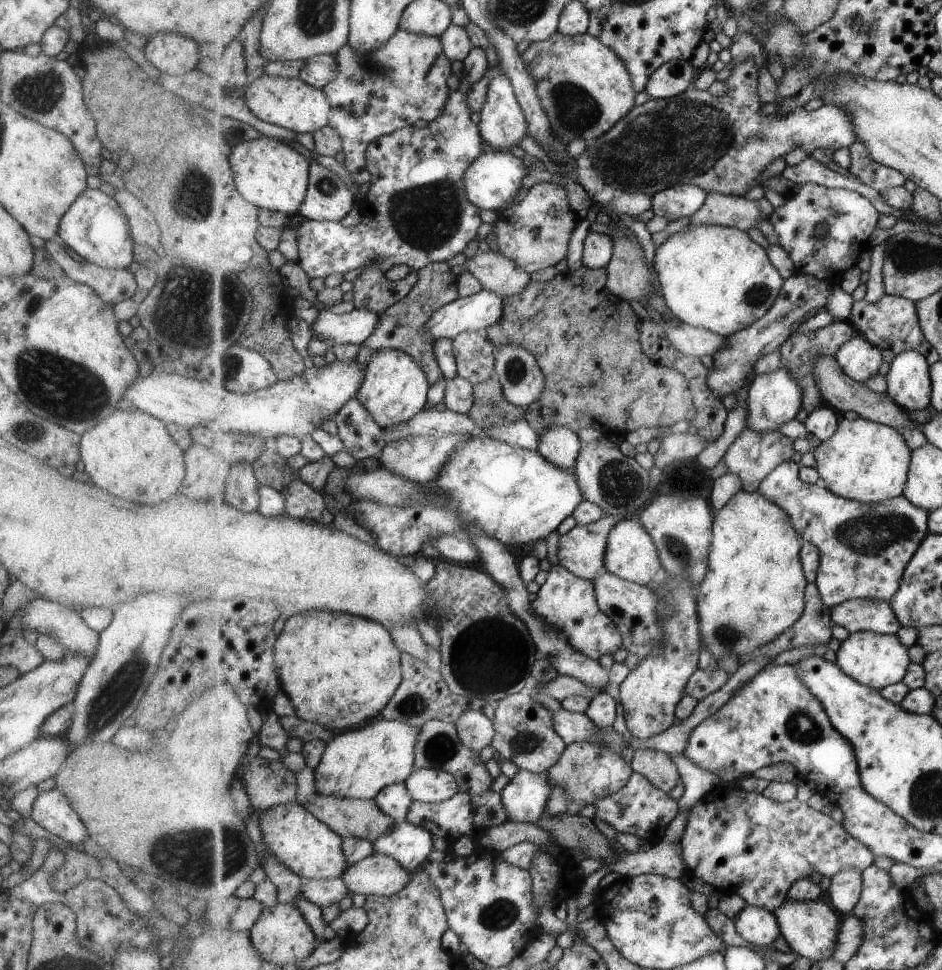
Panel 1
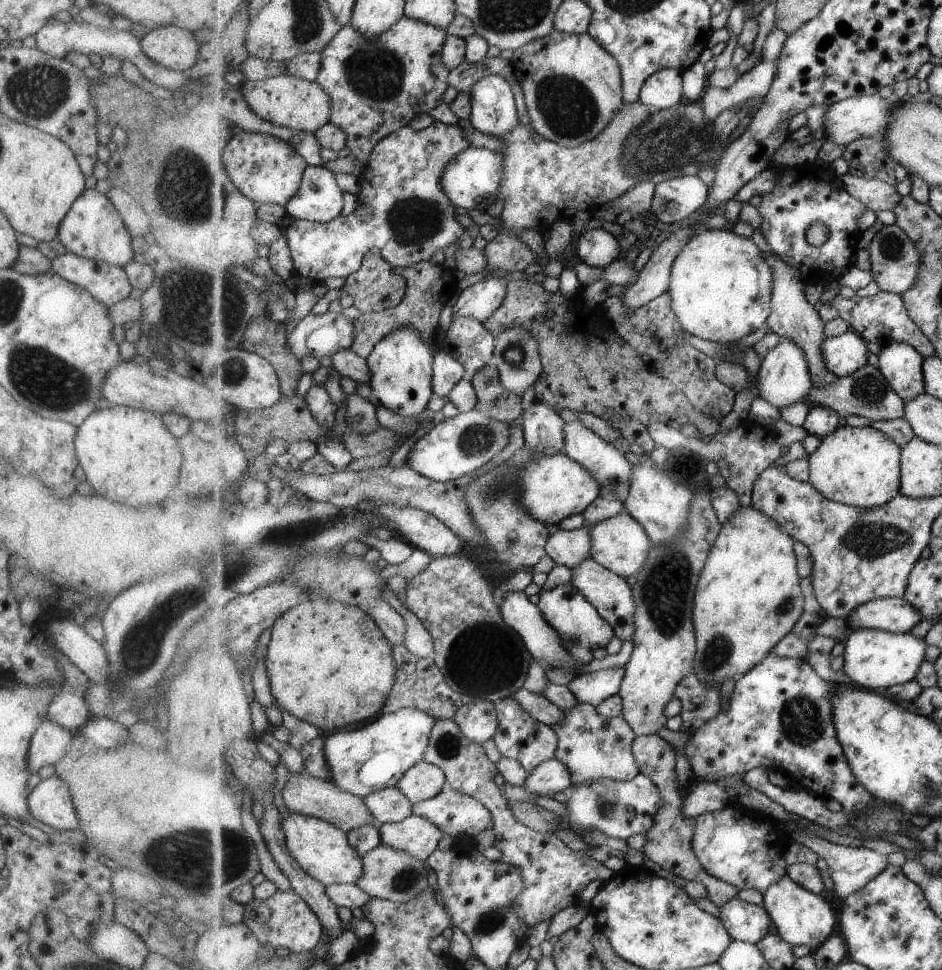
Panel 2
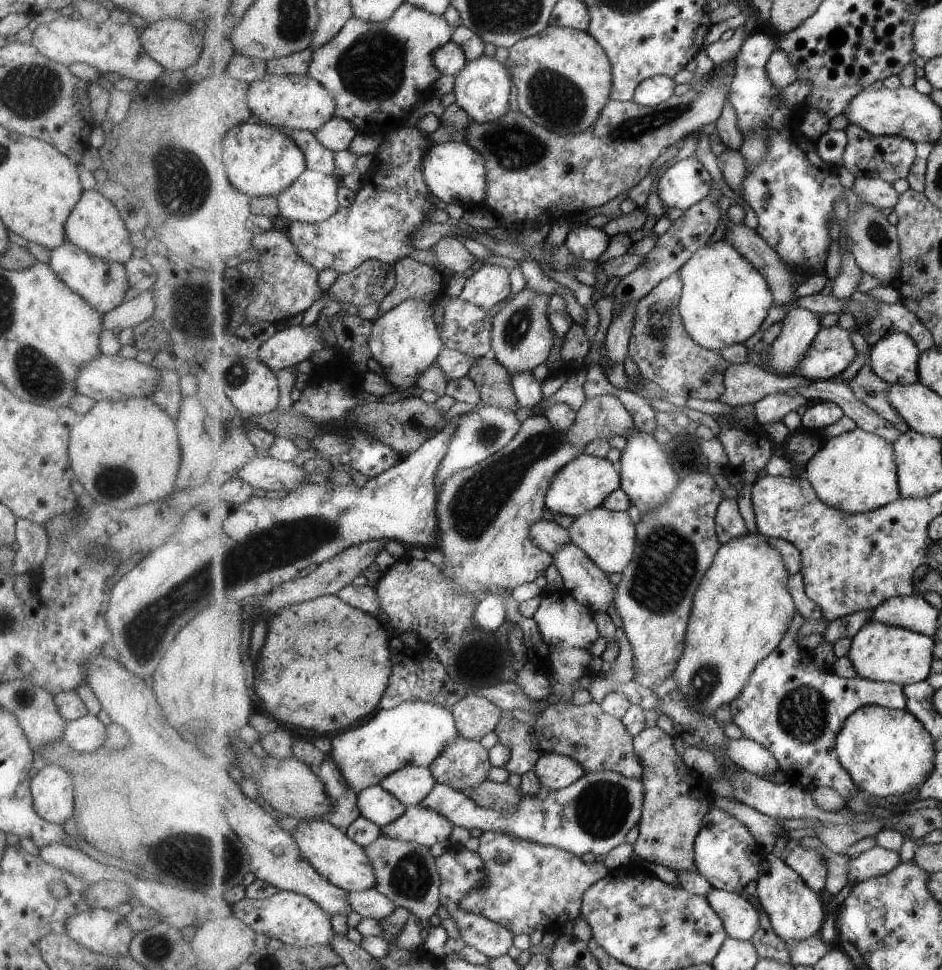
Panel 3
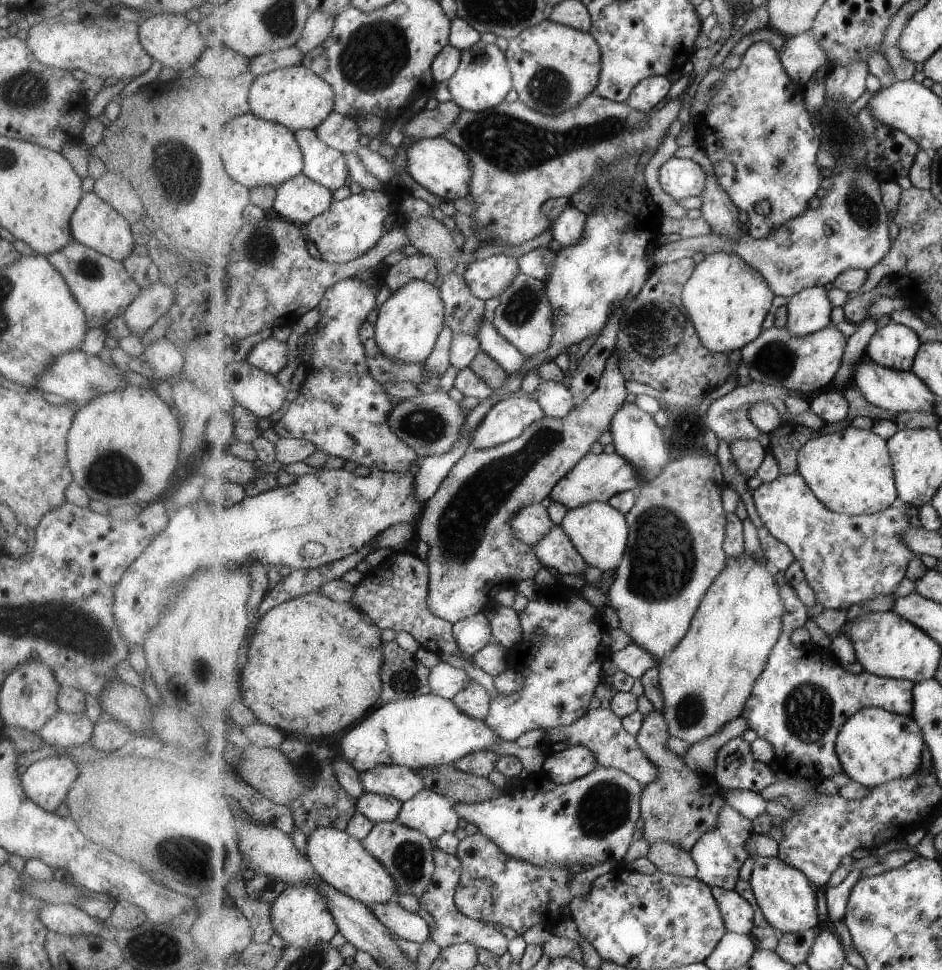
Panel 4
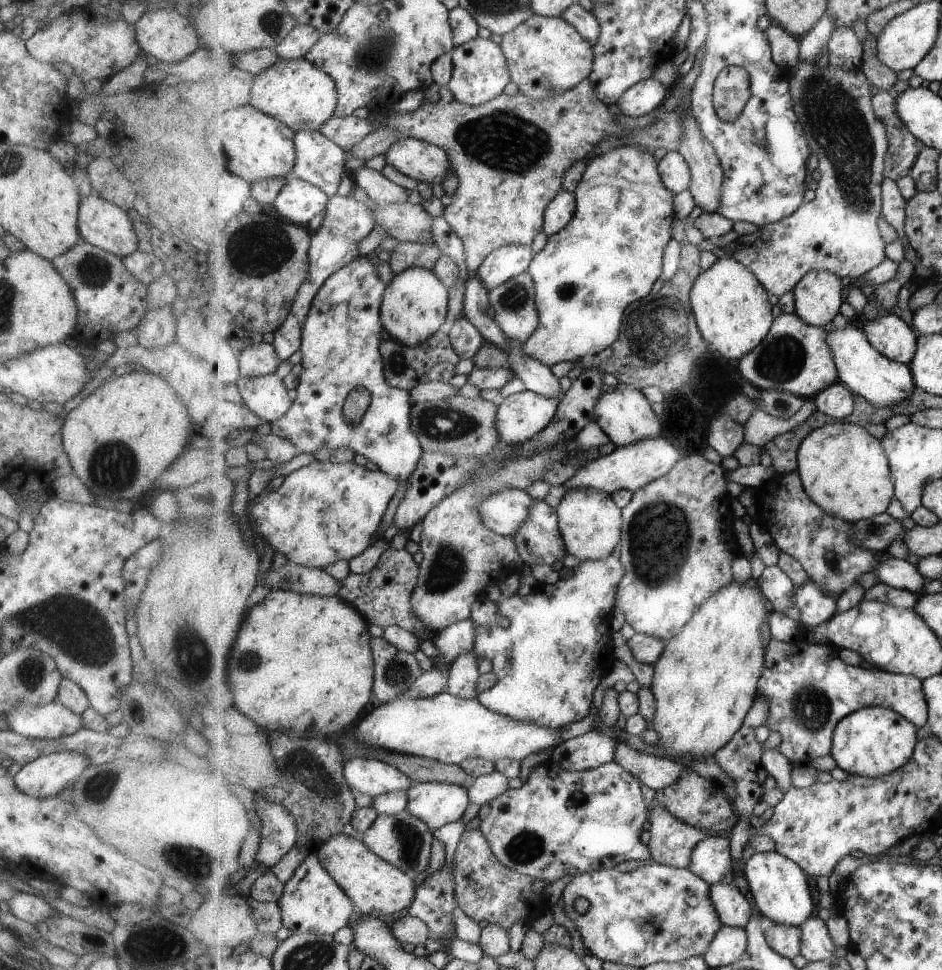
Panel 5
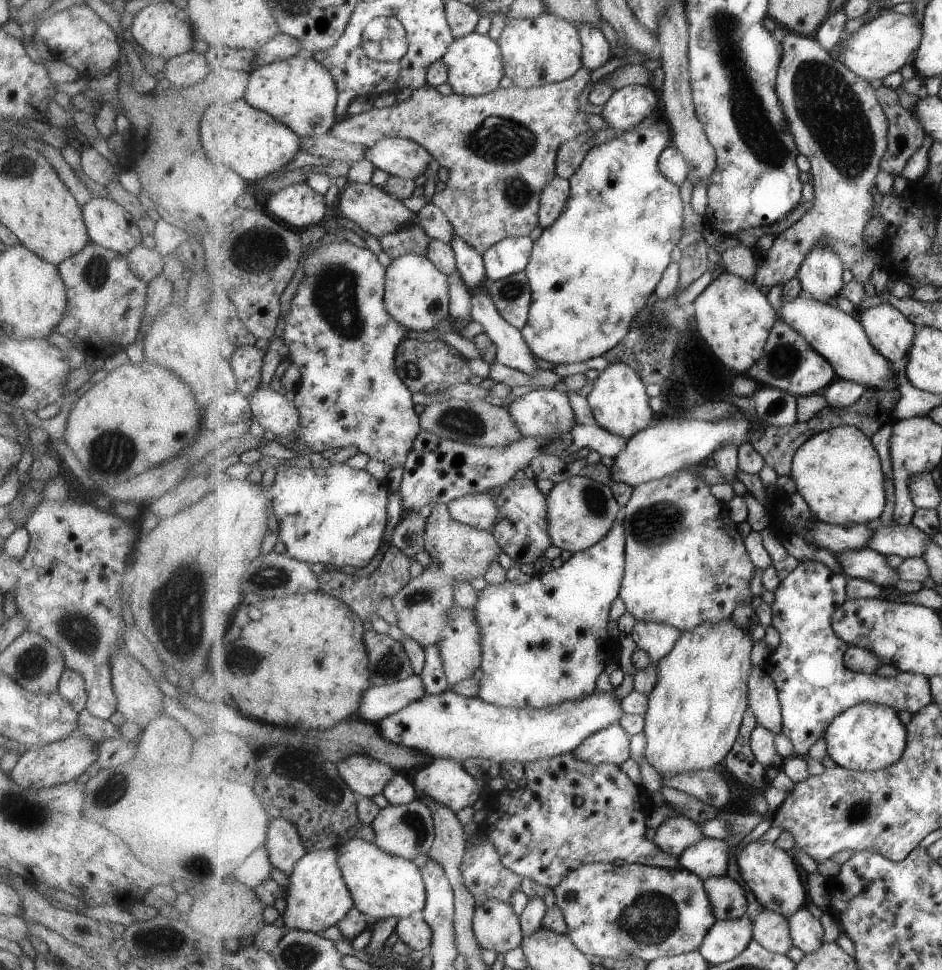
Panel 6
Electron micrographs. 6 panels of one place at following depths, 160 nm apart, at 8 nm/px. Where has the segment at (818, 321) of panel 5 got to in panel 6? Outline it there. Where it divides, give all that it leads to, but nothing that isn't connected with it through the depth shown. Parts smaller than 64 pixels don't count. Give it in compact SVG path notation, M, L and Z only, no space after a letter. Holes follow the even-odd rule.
M816 247L802 262L798 277L801 279L802 287L806 293L819 302L833 304L840 297L846 285L843 282L843 274L846 268L841 257L830 247Z

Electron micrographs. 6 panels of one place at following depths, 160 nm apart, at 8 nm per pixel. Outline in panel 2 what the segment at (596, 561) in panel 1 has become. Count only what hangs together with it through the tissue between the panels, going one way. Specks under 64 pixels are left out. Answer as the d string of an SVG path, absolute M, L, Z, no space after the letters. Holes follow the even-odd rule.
M584 523L583 527L576 530L560 530L551 534L547 540L548 556L557 564L577 568L591 557L591 530L590 525Z

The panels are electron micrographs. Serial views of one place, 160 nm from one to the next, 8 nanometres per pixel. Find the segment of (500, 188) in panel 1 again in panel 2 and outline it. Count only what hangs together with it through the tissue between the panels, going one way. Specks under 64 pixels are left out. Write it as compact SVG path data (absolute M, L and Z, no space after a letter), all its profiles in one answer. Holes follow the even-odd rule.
M469 146L467 150L449 160L441 182L445 194L455 206L467 211L478 210L486 213L499 198L499 188L503 184L503 154Z

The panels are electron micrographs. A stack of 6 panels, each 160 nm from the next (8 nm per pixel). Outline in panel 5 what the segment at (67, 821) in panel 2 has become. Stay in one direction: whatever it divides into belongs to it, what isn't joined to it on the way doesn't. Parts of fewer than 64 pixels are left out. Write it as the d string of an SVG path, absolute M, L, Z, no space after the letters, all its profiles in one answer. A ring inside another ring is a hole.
M61 751L22 765L12 779L23 794L42 799L57 795L63 788L69 788L87 765L85 755Z

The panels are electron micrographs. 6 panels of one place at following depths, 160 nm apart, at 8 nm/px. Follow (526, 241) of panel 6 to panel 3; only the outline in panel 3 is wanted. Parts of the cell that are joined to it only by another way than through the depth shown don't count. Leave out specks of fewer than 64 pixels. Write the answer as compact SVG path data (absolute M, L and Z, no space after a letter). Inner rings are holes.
M483 266L478 271L467 275L459 296L464 301L480 307L495 306L505 301L513 292L509 271L498 266Z

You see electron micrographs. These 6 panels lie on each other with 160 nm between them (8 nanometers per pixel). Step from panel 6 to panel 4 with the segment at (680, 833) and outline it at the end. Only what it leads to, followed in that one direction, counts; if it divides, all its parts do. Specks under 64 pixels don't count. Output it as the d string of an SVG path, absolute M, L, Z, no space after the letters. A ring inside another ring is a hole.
M661 841L650 846L647 858L663 873L695 878L699 872L691 851L669 841Z

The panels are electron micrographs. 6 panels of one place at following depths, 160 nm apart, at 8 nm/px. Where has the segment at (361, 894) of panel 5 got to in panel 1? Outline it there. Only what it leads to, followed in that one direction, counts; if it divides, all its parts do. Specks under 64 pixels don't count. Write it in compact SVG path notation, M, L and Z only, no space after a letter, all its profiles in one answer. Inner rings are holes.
M285 802L273 804L265 810L267 813L261 824L263 842L277 855L285 866L299 876L310 879L334 879L342 877L349 868L342 847L344 838L321 822L307 807L301 803Z

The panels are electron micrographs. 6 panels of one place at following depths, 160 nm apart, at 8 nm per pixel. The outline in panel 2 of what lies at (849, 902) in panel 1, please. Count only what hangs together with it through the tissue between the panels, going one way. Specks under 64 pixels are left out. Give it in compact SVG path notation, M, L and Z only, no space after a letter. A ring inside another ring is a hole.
M815 836L801 838L800 844L829 862L835 880L834 892L841 900L864 888L889 866L889 855L864 847L838 846Z

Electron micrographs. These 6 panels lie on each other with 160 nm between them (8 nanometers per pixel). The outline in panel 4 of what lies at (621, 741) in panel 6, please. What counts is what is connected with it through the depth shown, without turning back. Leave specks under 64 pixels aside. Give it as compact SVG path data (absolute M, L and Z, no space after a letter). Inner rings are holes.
M577 745L550 754L542 769L560 785L566 785L593 772L599 766L597 755L586 746Z

